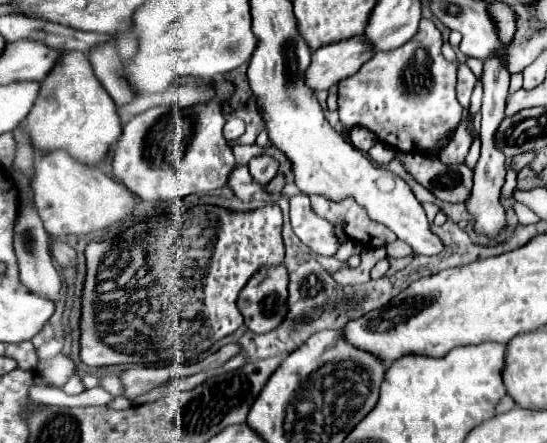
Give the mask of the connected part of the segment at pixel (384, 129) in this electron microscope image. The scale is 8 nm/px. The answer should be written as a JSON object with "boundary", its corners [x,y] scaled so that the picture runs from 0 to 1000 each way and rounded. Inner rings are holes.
{"boundary":[[[773,41],[762,77],[744,99],[686,122],[653,167],[623,181],[616,226],[623,280],[642,289],[664,284],[729,343],[806,343],[846,266],[846,244],[832,221],[839,144],[810,131],[806,99],[806,72],[788,45]],[[766,113],[781,113],[777,144],[762,140]]]}

